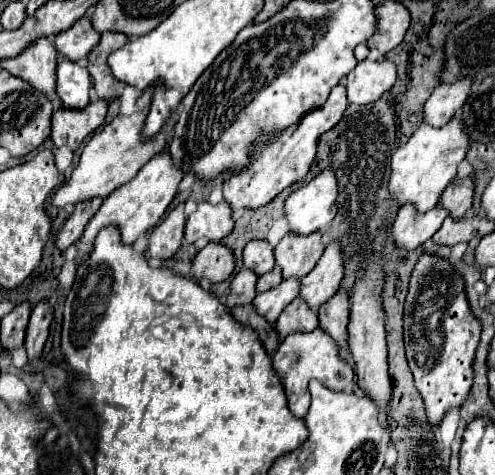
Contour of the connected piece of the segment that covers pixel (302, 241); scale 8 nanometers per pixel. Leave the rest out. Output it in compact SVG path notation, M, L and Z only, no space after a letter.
M289 231L275 247L275 261L283 269L283 279L305 277L313 271L323 251L323 233L311 233L301 237L299 233Z

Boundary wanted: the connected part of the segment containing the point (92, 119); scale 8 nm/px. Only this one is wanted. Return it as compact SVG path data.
M95 99L89 101L85 109L57 109L53 113L53 131L51 139L57 147L69 145L71 149L77 149L81 141L91 135L101 123L105 121L107 113L107 101Z

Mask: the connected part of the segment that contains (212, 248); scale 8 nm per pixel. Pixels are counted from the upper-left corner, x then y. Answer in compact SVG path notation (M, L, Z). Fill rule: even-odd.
M209 243L193 259L189 275L195 281L209 279L211 283L219 283L233 273L233 267L235 267L233 251L223 243Z

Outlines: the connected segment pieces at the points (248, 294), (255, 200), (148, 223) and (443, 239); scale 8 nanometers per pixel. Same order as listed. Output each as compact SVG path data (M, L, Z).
M241 269L233 283L231 283L231 295L227 299L227 307L235 307L235 305L245 305L245 303L251 303L253 297L257 295L255 291L255 283L257 283L257 275L251 271L251 269Z
M339 83L337 87L333 87L333 91L323 107L307 113L299 121L299 125L285 129L283 131L285 135L271 137L271 139L261 137L261 149L257 149L257 153L253 153L249 165L243 167L239 173L227 177L223 183L223 197L231 205L231 209L239 211L239 209L263 207L269 201L273 201L283 189L301 181L313 165L313 157L317 153L317 141L319 141L321 133L333 129L333 125L337 125L341 121L345 109L347 109L347 95L345 95L345 87Z
M163 149L161 153L153 155L149 159L149 163L145 163L141 167L141 171L135 175L135 179L131 179L129 183L121 185L121 189L113 191L101 205L101 209L95 213L95 217L89 221L83 237L81 237L81 245L79 245L79 255L77 255L77 261L85 261L85 255L91 251L93 247L93 239L97 235L97 231L103 227L103 225L117 225L121 229L121 237L125 243L135 243L135 239L153 229L159 219L163 217L165 209L169 207L169 203L173 201L173 197L177 195L177 189L179 189L179 183L181 179L185 177L185 169L181 169L179 165L173 163L171 159L171 153L169 149Z
M447 217L441 225L441 229L433 235L433 241L437 245L457 245L461 241L471 241L477 233L477 227L479 227L479 217L461 217L461 219L453 219L453 217Z

